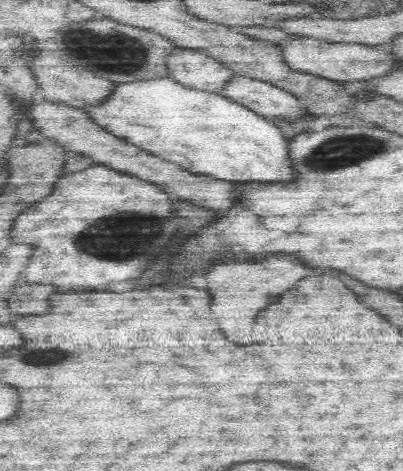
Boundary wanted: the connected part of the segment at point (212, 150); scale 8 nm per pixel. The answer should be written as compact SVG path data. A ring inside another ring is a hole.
M167 75L138 79L134 80L134 82L118 82L116 86L112 86L112 92L110 94L106 92L104 96L98 101L93 101L92 104L82 105L81 110L84 111L84 114L88 115L88 118L92 119L92 123L96 124L96 126L110 132L110 134L127 143L133 144L133 146L140 146L140 149L148 150L148 152L152 152L152 154L156 154L160 158L175 162L176 165L180 165L190 172L196 172L196 174L210 174L210 176L216 176L216 178L240 180L240 182L242 180L262 180L262 182L288 180L288 159L284 156L284 146L288 141L283 137L282 131L271 120L248 110L246 107L230 99L224 98L218 93L188 88Z

